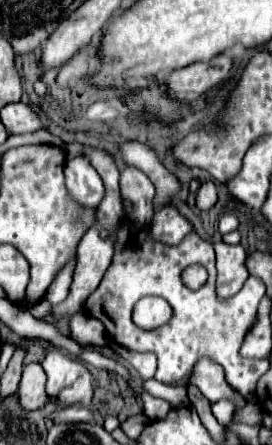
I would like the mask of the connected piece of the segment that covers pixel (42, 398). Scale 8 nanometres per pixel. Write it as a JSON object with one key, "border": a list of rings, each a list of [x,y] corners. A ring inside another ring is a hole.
{"border":[[[28,364],[24,368],[18,394],[24,410],[38,410],[50,400],[46,392],[46,374],[40,364]]]}

